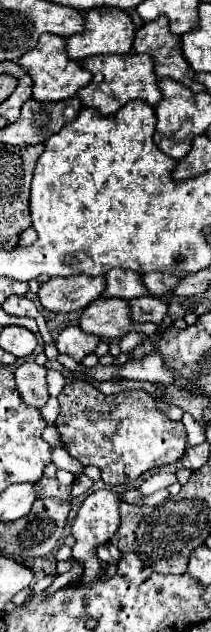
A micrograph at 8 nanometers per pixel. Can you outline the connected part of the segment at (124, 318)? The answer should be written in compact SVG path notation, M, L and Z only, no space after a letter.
M99 297L83 309L79 327L83 333L107 337L107 339L123 337L129 331L143 331L143 333L157 331L157 325L153 323L131 323L127 301L107 299L107 297Z

